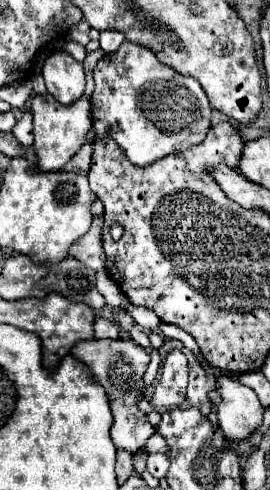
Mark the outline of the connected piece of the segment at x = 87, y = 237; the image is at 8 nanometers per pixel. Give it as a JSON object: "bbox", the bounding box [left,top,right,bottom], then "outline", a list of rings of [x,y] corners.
{"bbox":[70,216,106,270],"outline":[[[102,216],[94,218],[94,224],[88,230],[88,234],[84,234],[72,246],[72,252],[70,252],[74,258],[78,258],[82,264],[86,264],[92,270],[104,270],[106,266],[106,258],[102,250],[102,226],[104,226],[104,218]]]}

